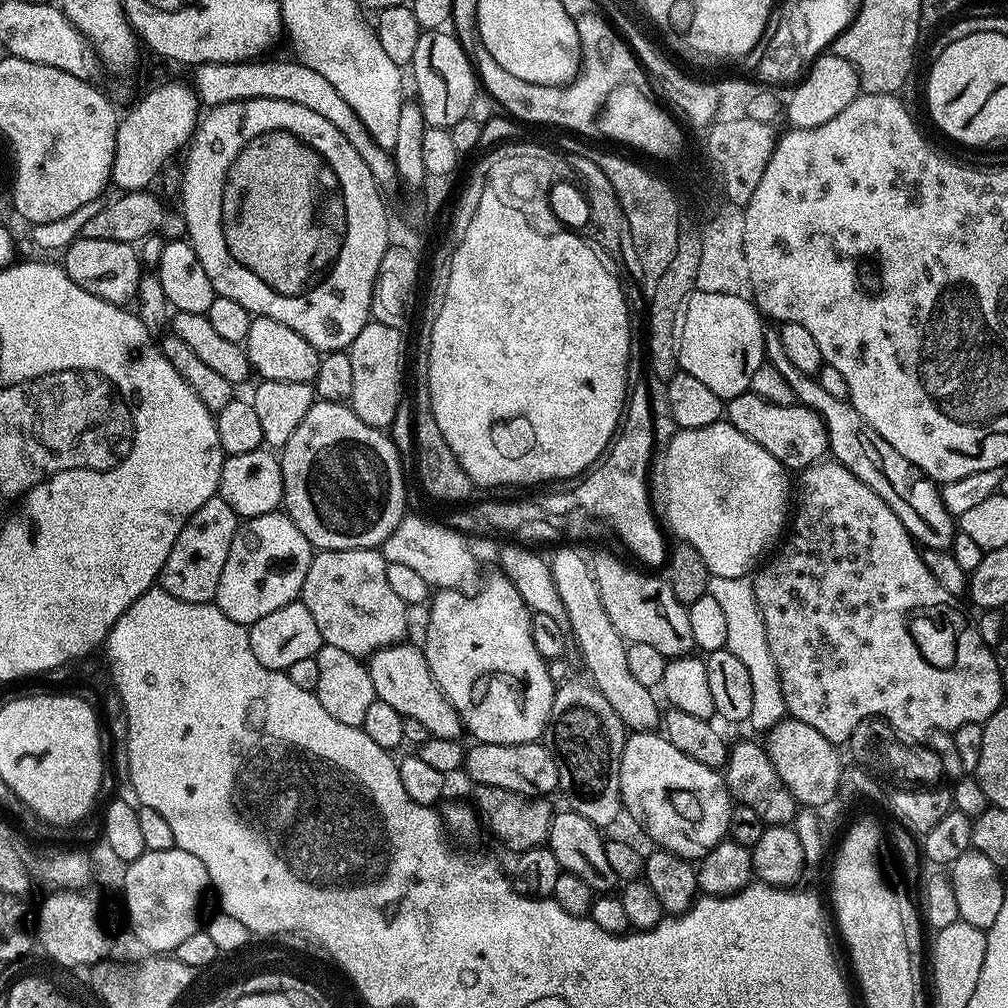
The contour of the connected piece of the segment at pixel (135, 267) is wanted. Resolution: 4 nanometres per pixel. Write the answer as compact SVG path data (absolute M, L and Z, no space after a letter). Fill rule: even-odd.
M79 237L62 252L62 266L66 274L82 290L111 304L127 305L135 297L142 275L142 263L137 249L131 243L107 241L101 238Z

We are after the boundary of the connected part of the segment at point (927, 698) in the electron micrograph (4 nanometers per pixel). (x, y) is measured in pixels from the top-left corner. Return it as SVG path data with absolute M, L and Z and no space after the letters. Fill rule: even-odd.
M831 458L803 469L799 476L800 493L797 496L795 493L794 515L790 520L792 537L788 541L785 539L784 549L776 557L773 555L751 577L754 598L758 602L758 610L762 614L762 622L766 630L766 642L770 646L770 658L774 658L774 666L778 670L787 715L791 719L801 720L814 727L823 738L828 739L835 746L847 745L852 731L863 720L873 718L885 720L904 738L913 738L912 736L927 738L931 732L953 733L958 726L983 724L1000 709L1000 705L1006 700L1006 694L1002 690L1001 661L996 659L993 649L984 645L979 630L970 616L968 620L958 597L950 594L950 590L945 590L943 586L938 586L938 578L930 574L921 549L906 530L906 526L898 522L898 514L894 514L894 510L886 506L883 498L874 494L870 486L866 486L866 482L854 478L854 474L846 470L846 466L836 463Z

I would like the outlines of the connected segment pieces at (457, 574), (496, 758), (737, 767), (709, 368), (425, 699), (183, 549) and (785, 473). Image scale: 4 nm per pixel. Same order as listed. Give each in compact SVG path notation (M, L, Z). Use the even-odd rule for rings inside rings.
M408 514L402 522L398 522L394 534L386 538L382 551L389 564L413 568L421 578L426 578L433 589L464 590L469 587L467 584L476 580L476 556L467 543L471 544L461 533L449 528L447 523L435 524L424 516Z
M540 742L530 744L473 743L464 754L463 771L473 780L473 785L498 786L532 797L551 797L560 787L558 766L547 746Z
M740 740L728 749L728 763L722 769L724 784L728 795L736 804L750 806L764 820L765 825L791 825L795 821L798 805L790 790L778 776L773 762L763 743L755 744L752 740Z
M693 292L680 321L680 368L686 374L694 374L694 378L699 378L725 402L749 391L754 370L766 363L766 324L763 323L762 313L751 299L731 294Z
M401 642L379 648L377 652L367 657L368 673L370 682L374 682L376 699L394 706L394 710L398 710L400 716L422 722L429 736L460 740L462 725L459 714L446 698L444 691L436 684L435 678L432 677L432 671L423 651L417 645L415 648L414 645L408 643Z
M218 494L204 503L187 520L175 539L166 565L160 571L159 585L179 601L195 604L211 603L217 592L218 580L226 564L230 545L240 525L240 517Z
M724 418L710 426L679 429L662 456L664 508L675 539L694 546L712 576L748 576L789 523L789 469Z

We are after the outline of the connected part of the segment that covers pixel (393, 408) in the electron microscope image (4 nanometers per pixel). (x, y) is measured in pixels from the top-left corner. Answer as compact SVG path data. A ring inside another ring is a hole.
M369 322L362 326L358 338L354 338L352 345L346 349L354 377L353 394L350 405L354 414L368 426L381 430L391 429L394 418L398 414L398 406L402 403L400 383L404 380L404 332L394 326L386 326L377 322Z

